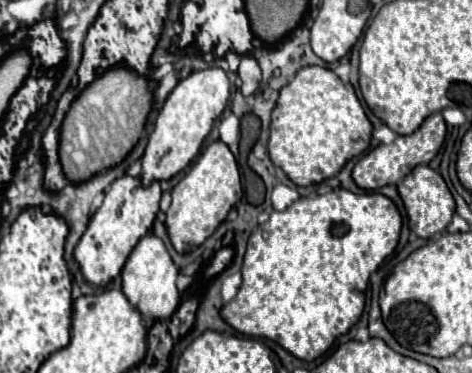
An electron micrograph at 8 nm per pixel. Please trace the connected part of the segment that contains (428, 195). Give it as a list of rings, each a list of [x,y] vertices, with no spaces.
[[[417,165],[417,169],[413,169],[413,173],[409,173],[403,179],[403,183],[399,183],[397,189],[399,189],[399,195],[407,209],[409,229],[413,233],[417,233],[423,239],[429,239],[447,229],[447,225],[451,223],[451,217],[455,213],[455,199],[449,191],[445,179],[441,177],[441,173],[433,171],[429,165]]]

